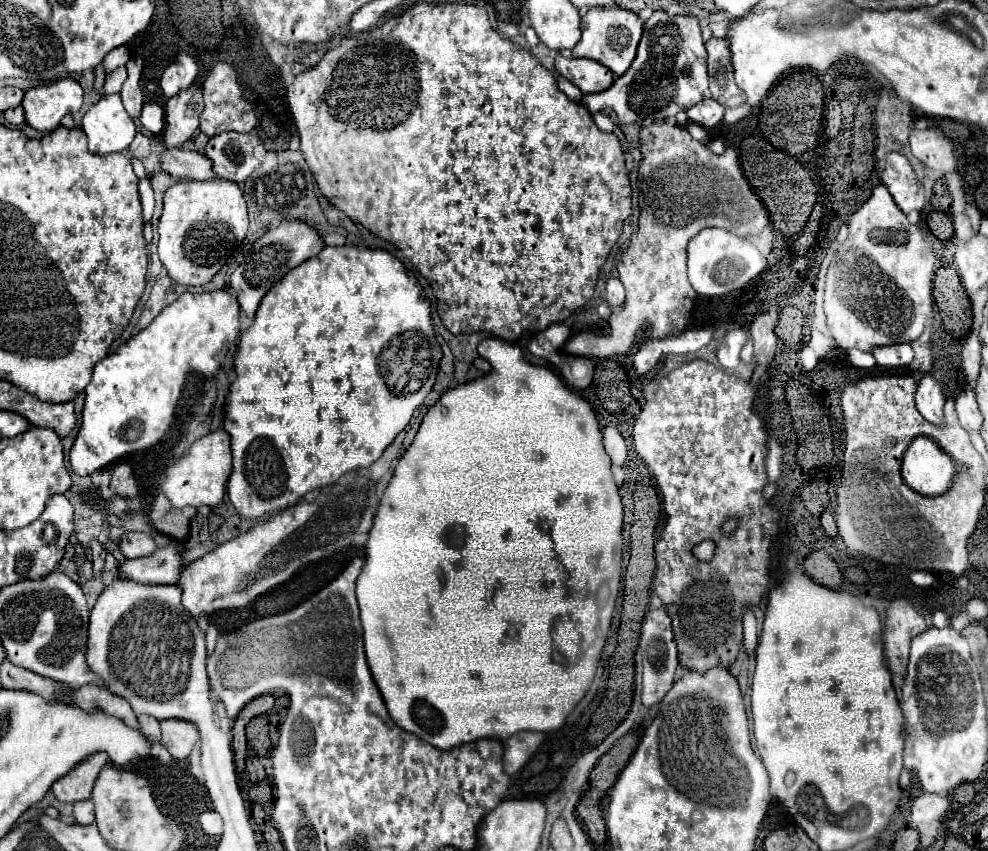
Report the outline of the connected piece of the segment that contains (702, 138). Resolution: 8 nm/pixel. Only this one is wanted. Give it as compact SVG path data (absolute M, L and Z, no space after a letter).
M691 122L691 124L687 124L687 130L689 130L689 134L691 134L697 142L703 142L703 144L709 142L709 132L707 132L703 126Z

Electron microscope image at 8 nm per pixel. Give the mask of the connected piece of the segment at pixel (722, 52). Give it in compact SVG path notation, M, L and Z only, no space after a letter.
M711 38L707 42L707 70L709 70L709 90L713 100L727 108L741 106L745 94L737 88L733 80L733 66L729 60L729 44L725 38Z

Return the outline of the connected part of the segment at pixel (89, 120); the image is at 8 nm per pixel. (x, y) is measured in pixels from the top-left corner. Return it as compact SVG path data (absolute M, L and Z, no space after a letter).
M103 96L83 118L83 130L93 154L123 152L135 138L135 124L123 108L121 96Z

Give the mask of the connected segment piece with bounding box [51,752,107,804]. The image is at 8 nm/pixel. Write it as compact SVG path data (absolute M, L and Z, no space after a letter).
M97 752L89 760L81 762L75 770L71 770L67 776L59 778L53 784L53 794L61 802L79 802L79 800L89 800L93 784L101 772L101 768L107 764L107 754Z

